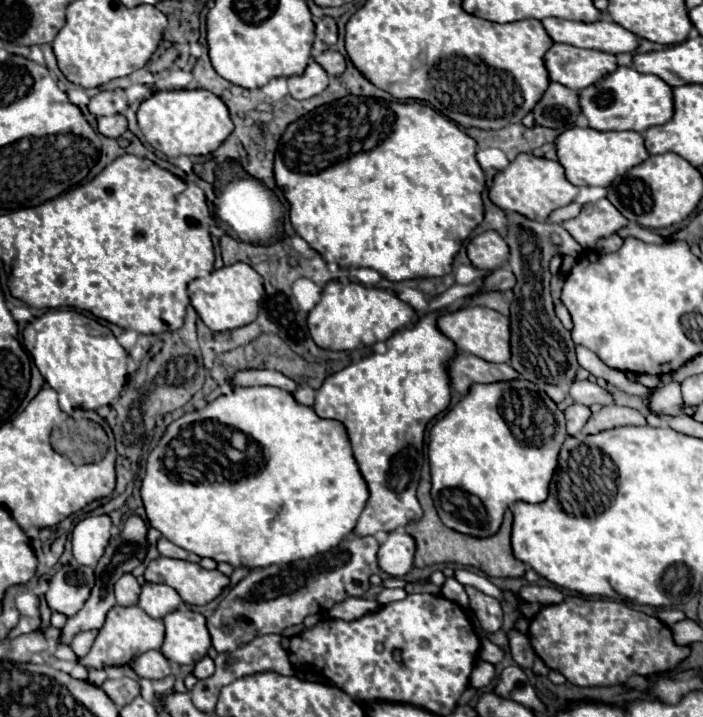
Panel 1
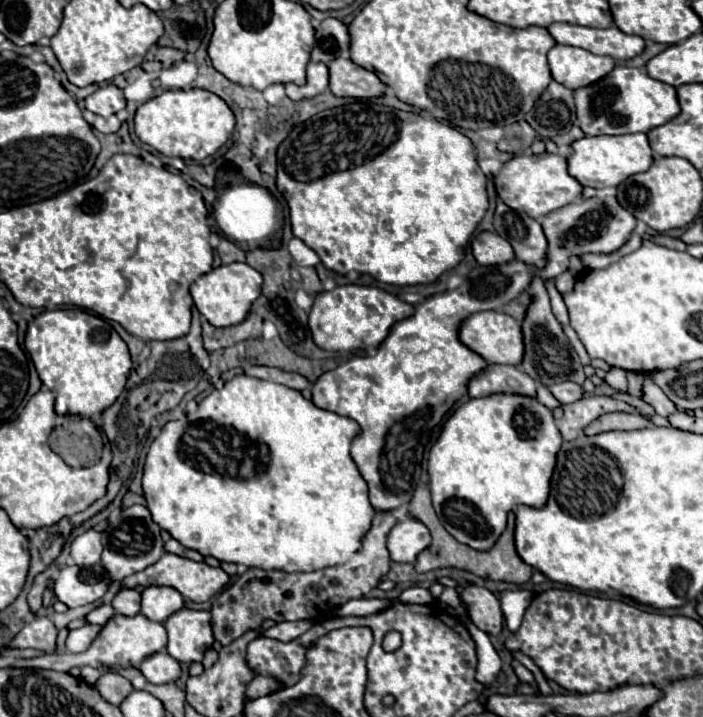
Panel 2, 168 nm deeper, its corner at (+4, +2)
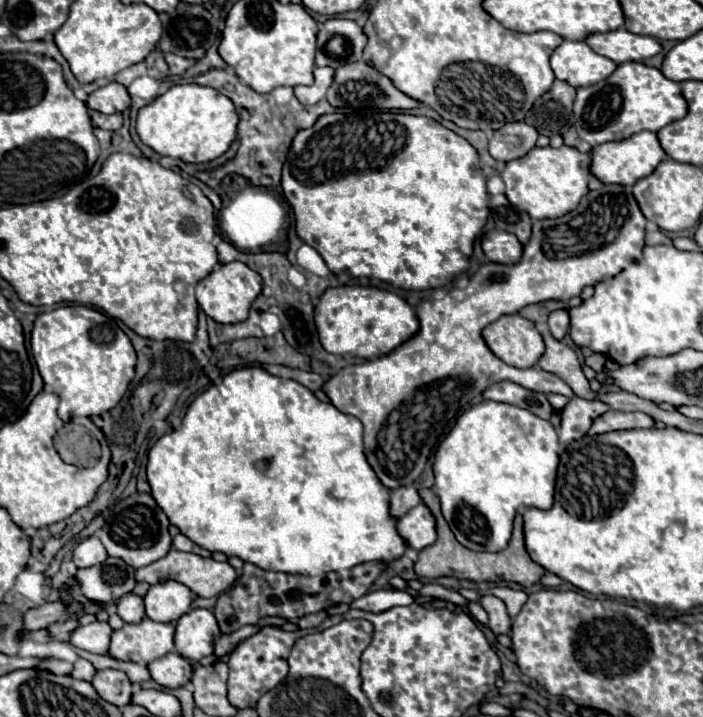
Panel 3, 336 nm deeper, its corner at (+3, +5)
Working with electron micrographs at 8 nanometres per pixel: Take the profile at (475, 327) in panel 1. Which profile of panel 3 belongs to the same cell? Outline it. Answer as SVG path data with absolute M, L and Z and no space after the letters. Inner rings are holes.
M503 315L483 329L483 339L489 349L507 365L527 369L537 365L545 353L545 343L535 323L515 315Z

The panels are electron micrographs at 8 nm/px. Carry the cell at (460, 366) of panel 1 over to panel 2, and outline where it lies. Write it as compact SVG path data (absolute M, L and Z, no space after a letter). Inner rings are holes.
M488 364L484 370L474 374L468 382L470 398L480 398L498 392L536 396L536 382L520 368L502 366L502 364Z

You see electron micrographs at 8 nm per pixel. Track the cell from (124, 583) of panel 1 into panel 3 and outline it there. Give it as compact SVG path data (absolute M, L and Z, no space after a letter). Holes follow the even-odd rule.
M127 593L117 603L117 615L125 623L139 623L145 617L145 605L143 599L135 593Z

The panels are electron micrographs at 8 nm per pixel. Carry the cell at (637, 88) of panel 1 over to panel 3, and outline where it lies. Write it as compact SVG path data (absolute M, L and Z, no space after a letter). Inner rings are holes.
M621 63L605 81L579 87L573 105L577 135L591 147L621 141L639 131L659 131L685 115L687 103L681 95L681 83L667 79L659 69L647 67L645 63Z

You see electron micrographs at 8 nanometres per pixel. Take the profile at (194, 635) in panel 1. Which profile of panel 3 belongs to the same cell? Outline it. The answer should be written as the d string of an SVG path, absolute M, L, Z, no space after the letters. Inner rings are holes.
M191 609L177 621L175 629L175 651L193 661L211 655L213 643L221 637L215 615L209 609Z

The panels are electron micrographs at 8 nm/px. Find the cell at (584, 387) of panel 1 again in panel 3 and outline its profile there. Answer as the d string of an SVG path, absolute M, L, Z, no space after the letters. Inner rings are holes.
M605 185L601 191L589 191L587 197L581 199L579 207L573 213L567 213L557 219L541 219L533 221L533 233L529 243L525 243L523 257L515 265L499 265L499 263L485 263L479 271L471 277L467 287L449 291L443 299L427 299L417 305L419 317L419 333L397 347L393 353L371 359L359 365L349 365L337 371L325 385L325 393L329 395L331 403L347 415L357 417L365 431L365 457L369 465L375 469L377 477L383 481L385 487L391 491L415 483L431 455L437 447L437 437L443 437L449 421L455 421L465 407L469 407L481 393L499 381L513 381L525 389L537 393L561 393L565 397L575 397L573 389L553 373L541 371L541 367L517 369L501 361L485 343L481 331L497 321L501 315L519 313L523 307L533 303L543 303L549 299L555 301L569 301L571 297L579 297L583 287L595 287L601 281L609 281L619 275L629 263L635 263L641 257L645 247L645 223L631 187L625 185Z

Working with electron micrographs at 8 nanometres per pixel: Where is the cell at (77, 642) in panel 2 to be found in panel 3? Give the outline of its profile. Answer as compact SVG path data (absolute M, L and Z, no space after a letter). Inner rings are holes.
M93 621L85 627L79 627L75 633L71 633L69 643L77 649L85 649L91 653L105 655L109 651L109 639L113 629L105 621Z

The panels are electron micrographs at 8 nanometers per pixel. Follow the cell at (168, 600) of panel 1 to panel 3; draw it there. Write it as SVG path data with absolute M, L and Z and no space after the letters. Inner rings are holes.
M163 581L149 587L145 595L145 611L151 621L175 623L181 615L191 611L193 593L177 581Z

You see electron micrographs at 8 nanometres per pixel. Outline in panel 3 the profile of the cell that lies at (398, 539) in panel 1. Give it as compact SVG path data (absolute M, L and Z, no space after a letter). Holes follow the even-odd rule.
M419 503L411 511L407 511L399 519L397 529L399 529L399 535L407 541L407 545L415 551L421 551L423 547L435 543L437 539L435 519L429 507L425 507L425 503Z

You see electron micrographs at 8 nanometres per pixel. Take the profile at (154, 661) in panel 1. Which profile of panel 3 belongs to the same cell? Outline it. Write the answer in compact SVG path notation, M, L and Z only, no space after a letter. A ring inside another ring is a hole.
M173 651L173 653L167 653L167 655L159 657L157 661L153 661L149 665L149 673L159 685L169 687L169 689L177 689L177 687L183 687L185 683L191 681L193 667L185 657L181 657Z

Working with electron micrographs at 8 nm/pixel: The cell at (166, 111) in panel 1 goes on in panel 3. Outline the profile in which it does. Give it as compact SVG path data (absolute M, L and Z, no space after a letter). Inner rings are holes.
M173 85L167 93L139 109L137 135L159 155L185 163L207 163L221 157L237 137L239 117L231 99L211 87Z

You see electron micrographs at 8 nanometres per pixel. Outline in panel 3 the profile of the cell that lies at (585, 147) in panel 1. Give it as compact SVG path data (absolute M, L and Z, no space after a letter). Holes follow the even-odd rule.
M641 131L637 135L631 135L629 139L617 141L617 143L605 143L593 149L591 153L591 173L601 179L603 183L617 183L617 185L633 185L639 179L651 175L655 171L655 167L667 159L667 153L663 151L657 133L651 131Z

